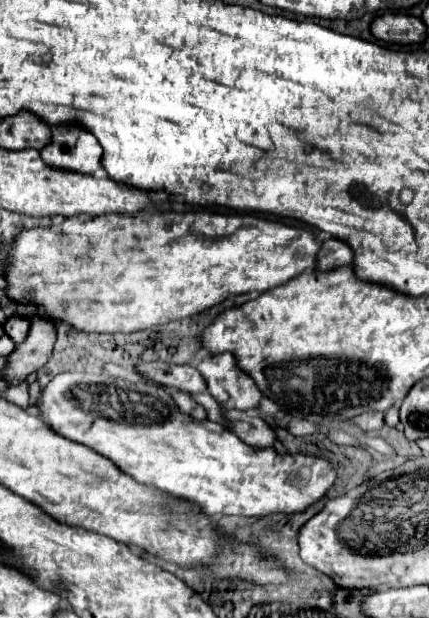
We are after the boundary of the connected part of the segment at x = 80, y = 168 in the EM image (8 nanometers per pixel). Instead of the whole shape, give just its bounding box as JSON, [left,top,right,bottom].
[41,125,103,175]

